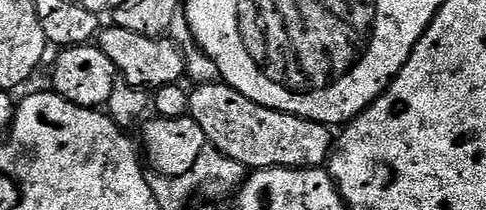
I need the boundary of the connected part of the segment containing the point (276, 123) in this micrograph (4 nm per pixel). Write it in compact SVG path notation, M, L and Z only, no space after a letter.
M202 84L190 92L191 118L204 130L206 143L246 170L259 168L321 168L330 159L331 129L315 120L293 116L244 98L231 84Z

